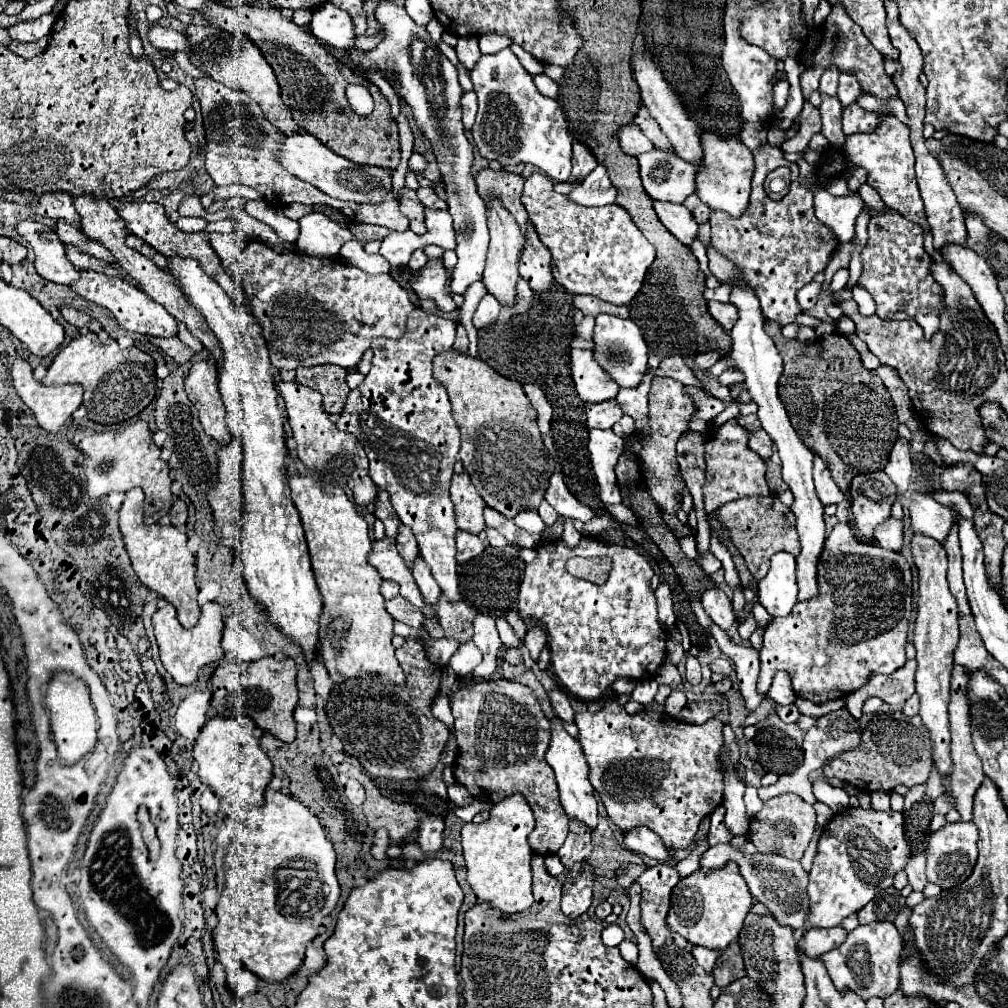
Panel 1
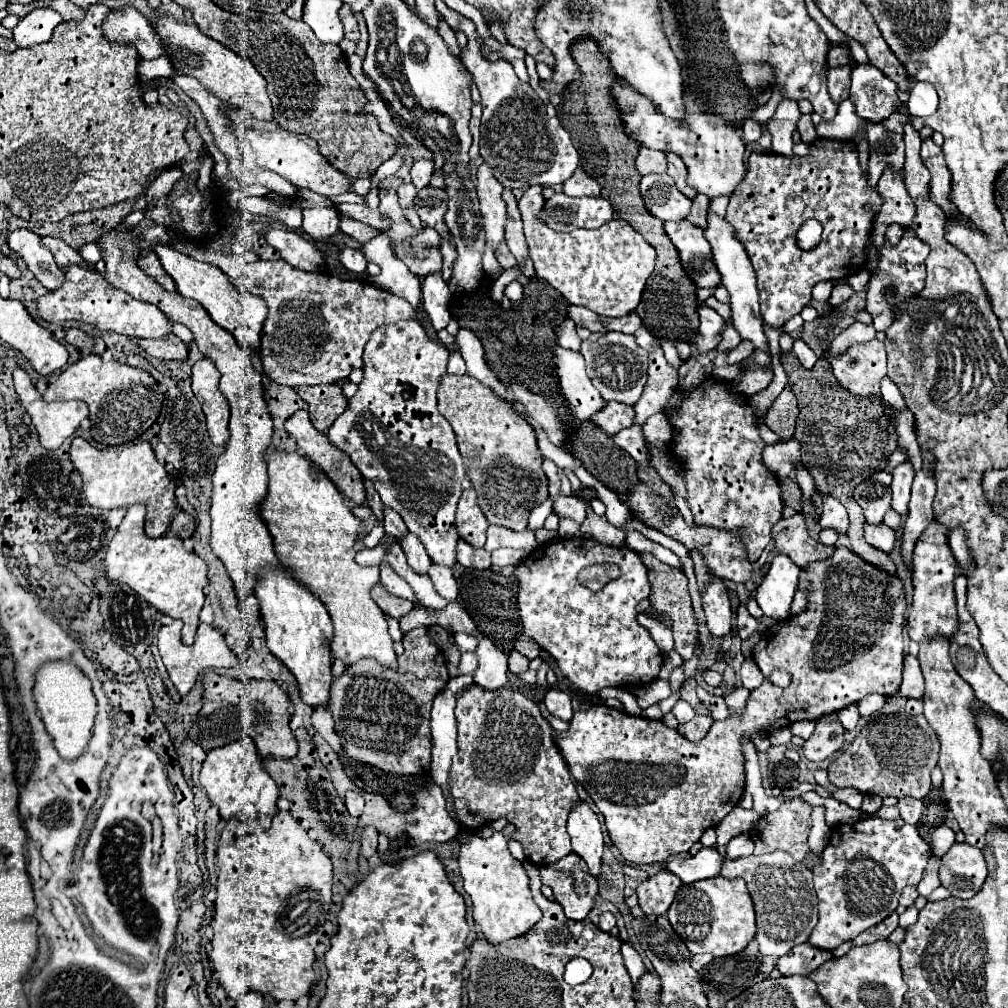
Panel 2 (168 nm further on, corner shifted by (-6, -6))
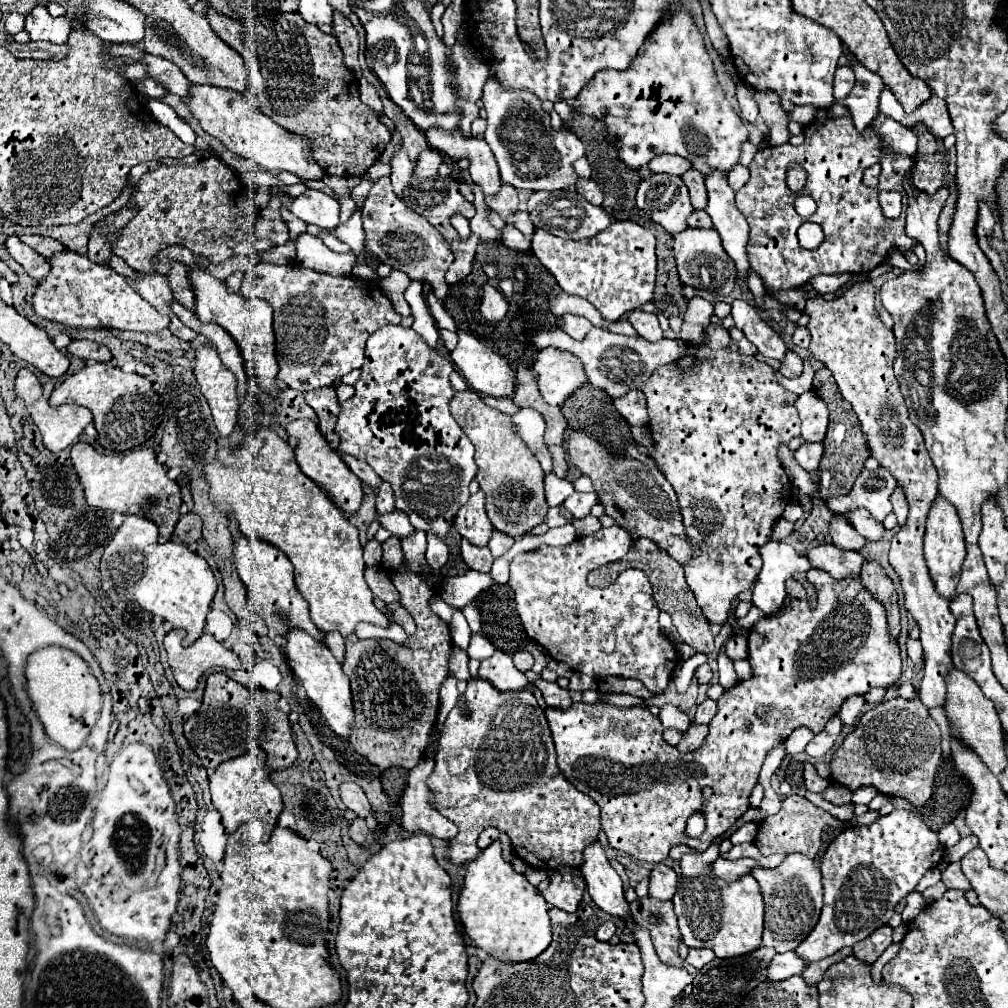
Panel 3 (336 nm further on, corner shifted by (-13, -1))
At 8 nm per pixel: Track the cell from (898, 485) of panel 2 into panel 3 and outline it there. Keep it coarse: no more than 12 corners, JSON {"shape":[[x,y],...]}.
{"shape":[[896,488],[890,496],[892,512],[898,526],[908,518],[908,502],[904,492]]}

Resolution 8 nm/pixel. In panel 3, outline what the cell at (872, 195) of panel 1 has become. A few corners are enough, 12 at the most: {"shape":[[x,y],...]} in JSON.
{"shape":[[898,250],[887,258],[887,263],[900,270],[921,270],[926,253],[921,253],[921,263],[911,265]]}

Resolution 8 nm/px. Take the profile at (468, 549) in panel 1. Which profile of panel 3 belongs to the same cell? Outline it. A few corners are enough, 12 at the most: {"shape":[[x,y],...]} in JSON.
{"shape":[[462,540],[462,558],[470,570],[490,572],[490,550]]}

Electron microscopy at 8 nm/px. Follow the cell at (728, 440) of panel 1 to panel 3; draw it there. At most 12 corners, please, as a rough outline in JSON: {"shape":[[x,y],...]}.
{"shape":[[704,346],[642,386],[712,624],[792,500],[798,396]]}

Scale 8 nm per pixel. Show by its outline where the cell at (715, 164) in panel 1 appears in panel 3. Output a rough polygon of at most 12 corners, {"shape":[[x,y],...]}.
{"shape":[[684,6],[572,106],[630,170],[738,164],[748,128]]}

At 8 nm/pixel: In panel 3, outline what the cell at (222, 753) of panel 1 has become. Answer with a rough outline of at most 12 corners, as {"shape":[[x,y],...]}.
{"shape":[[264,750],[220,764],[212,804],[226,832],[282,812]]}

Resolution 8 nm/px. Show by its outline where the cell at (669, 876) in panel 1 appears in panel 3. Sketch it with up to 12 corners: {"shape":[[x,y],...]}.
{"shape":[[656,864],[650,872],[650,896],[672,900],[678,874]]}

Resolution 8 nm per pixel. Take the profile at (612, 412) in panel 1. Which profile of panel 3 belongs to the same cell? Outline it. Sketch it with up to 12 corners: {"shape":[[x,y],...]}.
{"shape":[[632,390],[614,400],[630,426],[646,426],[646,398]]}

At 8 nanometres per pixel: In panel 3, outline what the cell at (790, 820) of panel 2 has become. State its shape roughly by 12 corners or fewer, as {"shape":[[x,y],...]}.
{"shape":[[786,796],[760,824],[762,856],[814,858],[824,828],[842,822],[804,796]]}

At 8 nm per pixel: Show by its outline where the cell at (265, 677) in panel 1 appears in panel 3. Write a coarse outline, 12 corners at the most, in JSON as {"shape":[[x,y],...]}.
{"shape":[[206,680],[184,736],[206,770],[254,742],[270,770],[298,752],[280,694]]}

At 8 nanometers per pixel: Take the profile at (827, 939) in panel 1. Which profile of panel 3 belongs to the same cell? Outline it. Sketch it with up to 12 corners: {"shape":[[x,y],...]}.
{"shape":[[774,954],[766,980],[778,982],[804,972],[796,954]]}

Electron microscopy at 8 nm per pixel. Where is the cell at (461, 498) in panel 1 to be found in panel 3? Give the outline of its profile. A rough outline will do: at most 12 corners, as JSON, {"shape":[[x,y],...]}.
{"shape":[[484,492],[458,510],[454,528],[474,546],[486,546],[494,528]]}

